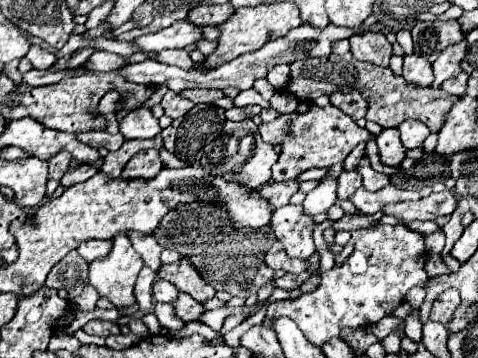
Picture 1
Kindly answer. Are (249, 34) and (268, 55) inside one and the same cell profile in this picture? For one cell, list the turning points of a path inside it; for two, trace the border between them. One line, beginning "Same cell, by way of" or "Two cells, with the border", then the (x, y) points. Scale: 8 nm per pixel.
Two cells, with the border (234, 59), (241, 54), (248, 54), (249, 52), (259, 50), (269, 40), (276, 40), (287, 35)

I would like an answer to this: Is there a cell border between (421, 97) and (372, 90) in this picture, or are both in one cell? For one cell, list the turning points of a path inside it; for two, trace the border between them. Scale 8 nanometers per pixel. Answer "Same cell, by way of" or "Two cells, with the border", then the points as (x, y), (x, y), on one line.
Same cell, by way of (385, 85)

